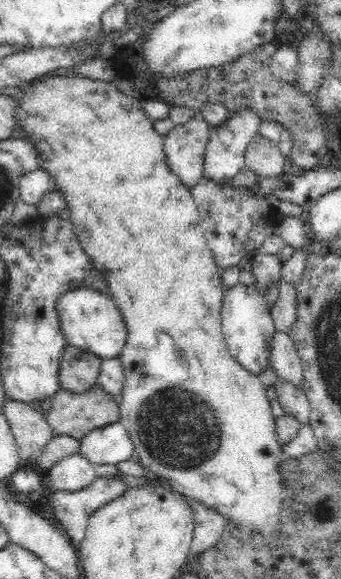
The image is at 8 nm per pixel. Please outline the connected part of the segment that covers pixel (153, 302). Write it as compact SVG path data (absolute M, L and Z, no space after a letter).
M69 76L69 78L47 78L43 82L24 84L23 96L19 96L19 128L25 132L24 138L33 143L39 152L39 167L46 170L55 181L65 197L67 203L66 217L72 223L76 237L83 250L89 255L92 266L101 273L107 282L106 292L115 301L121 314L124 316L127 327L127 336L123 348L118 354L125 373L125 382L121 390L120 421L125 425L134 444L135 457L148 471L150 477L159 478L167 482L173 491L184 494L205 507L212 508L229 521L261 539L278 531L282 523L282 502L287 499L289 490L284 486L280 471L280 462L283 460L285 444L278 441L275 429L276 418L271 413L270 400L267 398L267 387L263 385L257 374L250 373L239 365L226 345L220 321L222 300L227 288L221 280L221 269L218 268L213 253L205 240L205 234L200 226L199 211L189 187L179 181L171 173L164 154L163 137L153 129L152 121L142 110L141 97L136 94L119 92L112 83L103 80L91 80L83 76Z

